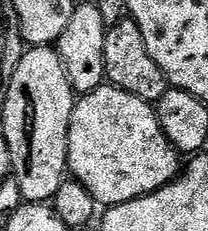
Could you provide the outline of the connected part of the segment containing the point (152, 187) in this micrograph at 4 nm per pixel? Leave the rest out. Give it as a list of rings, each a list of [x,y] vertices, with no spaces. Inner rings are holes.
[[[102,86],[94,92],[84,93],[74,103],[69,127],[69,141],[67,142],[69,155],[68,171],[72,179],[89,192],[94,201],[101,206],[112,206],[131,202],[140,196],[151,194],[163,186],[167,186],[179,171],[179,154],[161,133],[161,124],[157,120],[156,111],[150,101],[141,100],[121,88]]]

